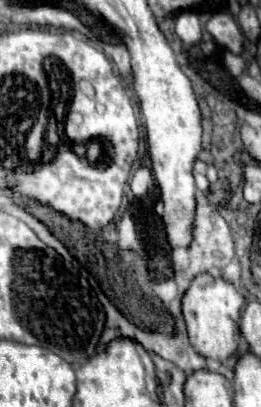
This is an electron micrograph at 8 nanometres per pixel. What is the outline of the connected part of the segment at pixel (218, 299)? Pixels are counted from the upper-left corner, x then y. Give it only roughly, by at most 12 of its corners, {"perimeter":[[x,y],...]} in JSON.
{"perimeter":[[199,274],[183,296],[191,346],[225,362],[239,348],[243,294]]}

